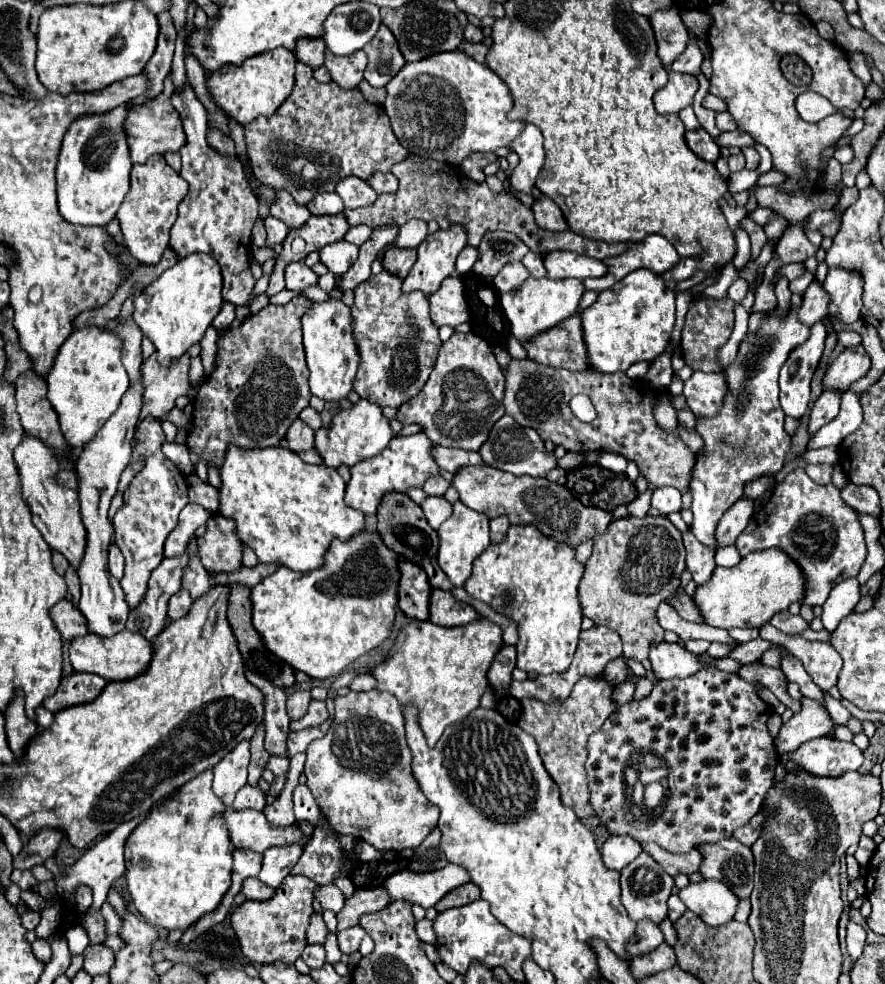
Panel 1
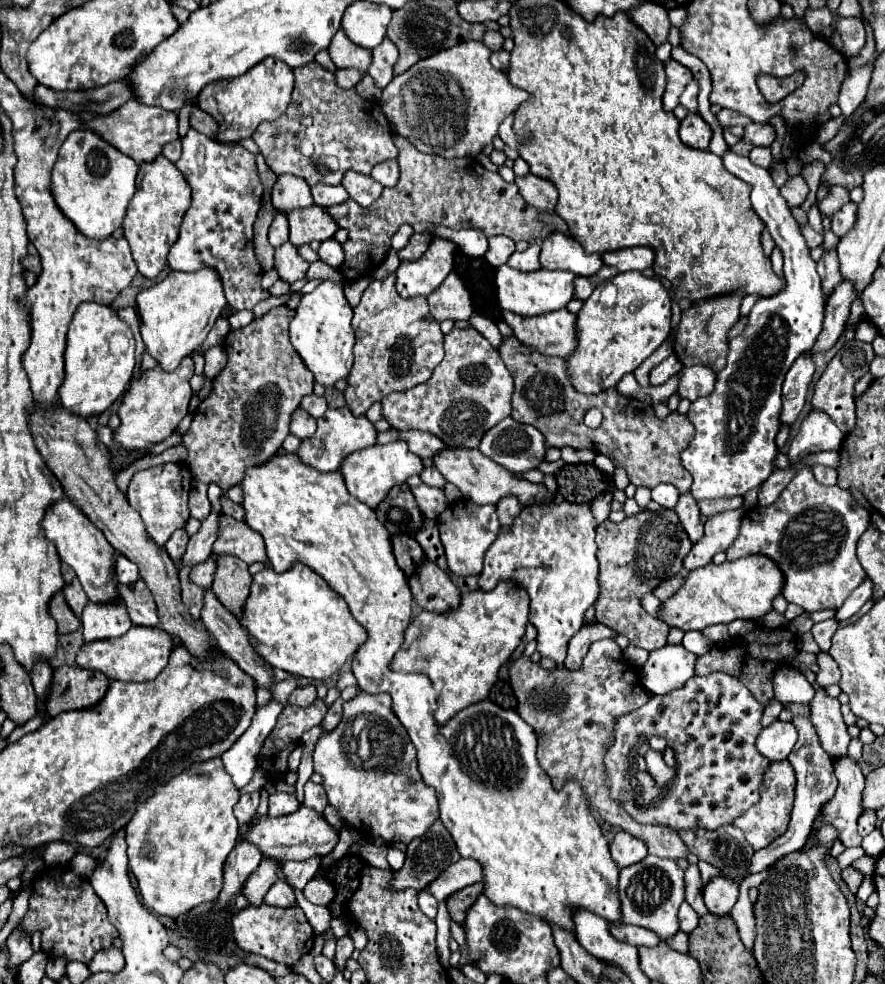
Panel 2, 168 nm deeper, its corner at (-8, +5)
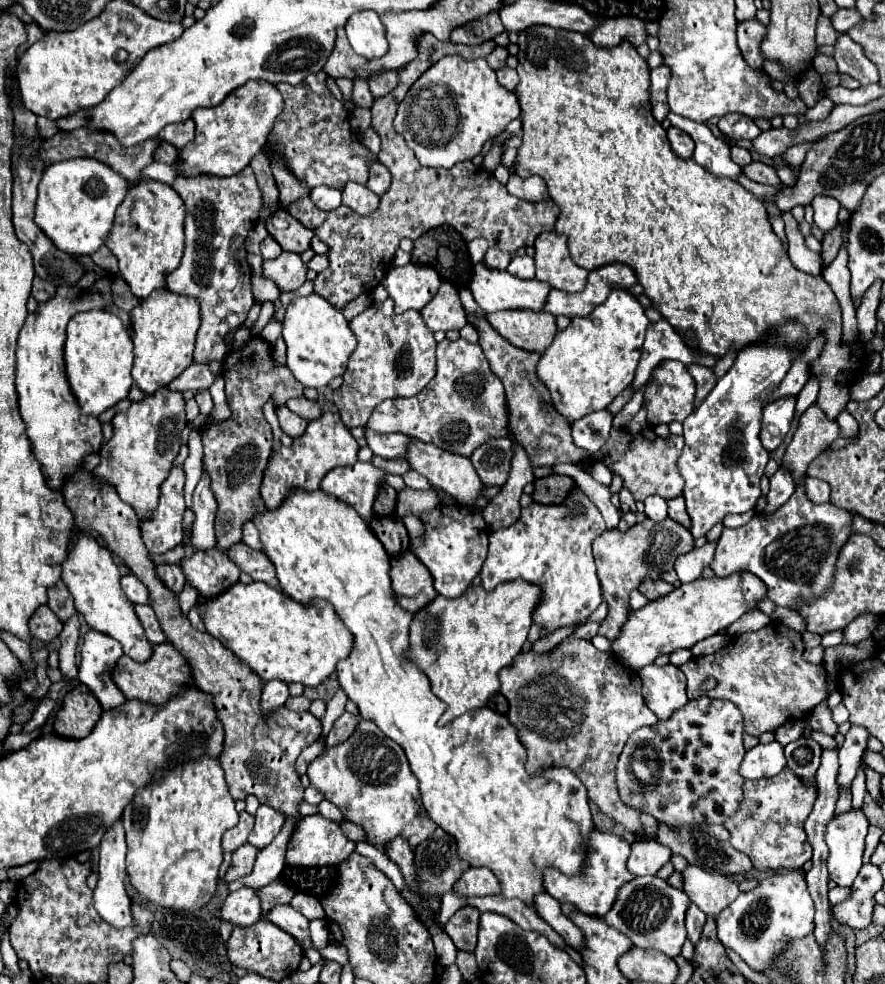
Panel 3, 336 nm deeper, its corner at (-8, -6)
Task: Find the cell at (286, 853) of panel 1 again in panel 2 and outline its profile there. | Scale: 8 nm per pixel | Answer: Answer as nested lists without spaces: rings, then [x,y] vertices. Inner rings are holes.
[[[264,858],[258,866],[258,870],[248,878],[248,882],[244,884],[242,894],[246,894],[250,904],[262,904],[264,894],[268,892],[268,888],[278,880],[278,870],[282,868],[282,862],[276,858]]]

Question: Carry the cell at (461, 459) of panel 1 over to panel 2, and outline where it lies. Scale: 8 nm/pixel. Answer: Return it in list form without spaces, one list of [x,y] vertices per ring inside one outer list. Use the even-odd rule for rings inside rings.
[[[400,432],[400,440],[408,440],[408,446],[412,446],[412,450],[416,450],[424,460],[432,460],[436,454],[446,450],[446,444],[430,432]]]

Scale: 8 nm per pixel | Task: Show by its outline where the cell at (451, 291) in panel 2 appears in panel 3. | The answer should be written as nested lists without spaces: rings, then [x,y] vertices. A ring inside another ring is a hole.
[[[442,283],[438,293],[432,297],[432,301],[420,311],[424,317],[424,323],[432,331],[450,331],[450,329],[462,329],[466,321],[466,311],[460,303],[458,291],[452,283]]]

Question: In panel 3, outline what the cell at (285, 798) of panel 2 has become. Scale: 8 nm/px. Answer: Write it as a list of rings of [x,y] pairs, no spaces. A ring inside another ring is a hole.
[[[268,805],[258,807],[258,811],[254,815],[254,829],[248,837],[248,843],[252,843],[258,849],[264,849],[280,833],[282,825],[284,825],[284,815],[282,813],[276,813]]]

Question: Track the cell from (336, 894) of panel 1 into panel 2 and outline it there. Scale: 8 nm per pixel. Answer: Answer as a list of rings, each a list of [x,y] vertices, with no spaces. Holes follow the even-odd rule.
[[[314,876],[308,886],[304,888],[304,896],[312,902],[312,904],[320,904],[320,906],[328,906],[334,898],[336,898],[336,890],[334,884],[328,882],[326,878]]]

